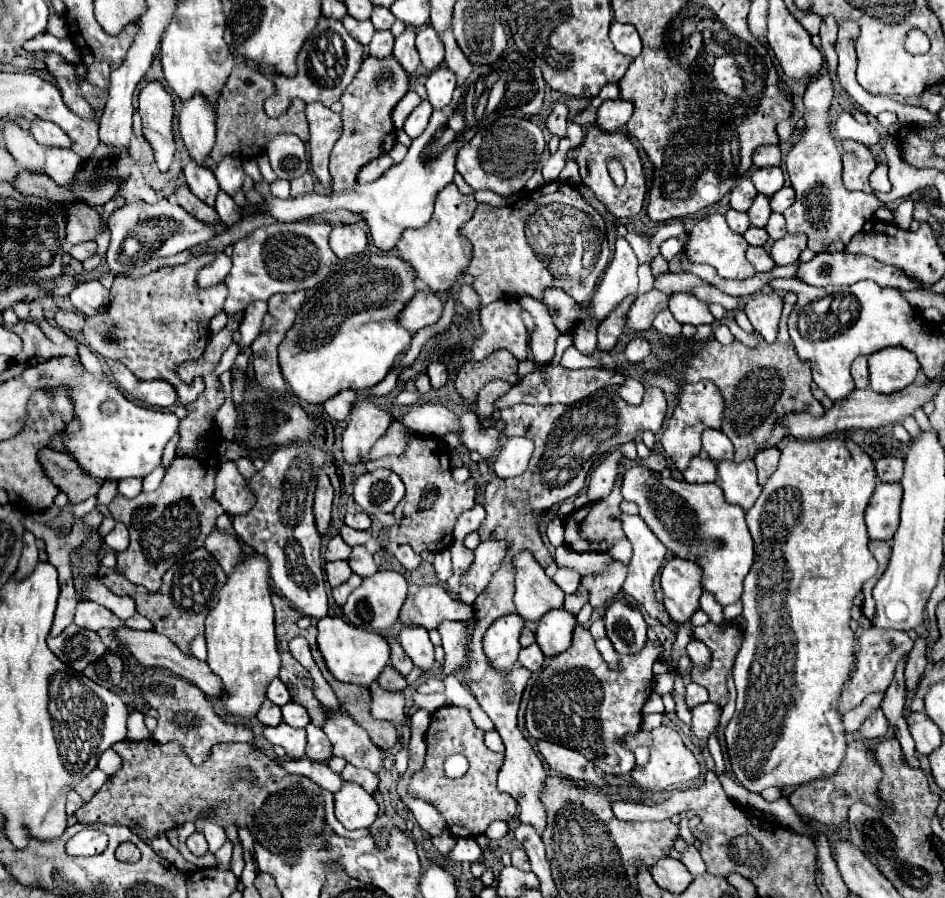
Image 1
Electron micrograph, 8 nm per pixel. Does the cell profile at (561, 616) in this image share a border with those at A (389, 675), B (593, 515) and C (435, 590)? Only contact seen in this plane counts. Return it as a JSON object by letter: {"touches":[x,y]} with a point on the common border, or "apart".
{"A":"apart","B":"apart","C":"apart"}

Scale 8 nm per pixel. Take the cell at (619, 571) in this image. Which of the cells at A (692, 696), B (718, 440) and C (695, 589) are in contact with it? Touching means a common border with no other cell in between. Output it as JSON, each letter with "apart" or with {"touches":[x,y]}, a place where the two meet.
{"A":"apart","B":"apart","C":"apart"}

